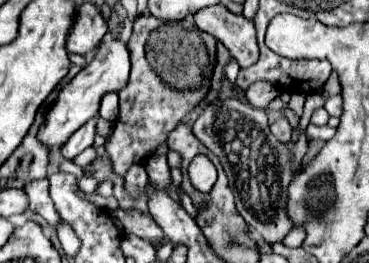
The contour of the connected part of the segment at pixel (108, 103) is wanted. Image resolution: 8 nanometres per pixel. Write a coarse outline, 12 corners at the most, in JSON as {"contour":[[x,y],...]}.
{"contour":[[108,93],[102,99],[100,117],[116,121],[118,95]]}

